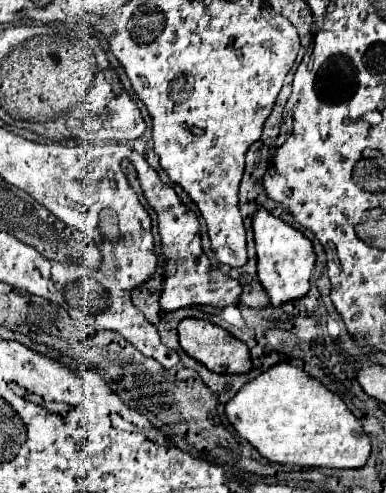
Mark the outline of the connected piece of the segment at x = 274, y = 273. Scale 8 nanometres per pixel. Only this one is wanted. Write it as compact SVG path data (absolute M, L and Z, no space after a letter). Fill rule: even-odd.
M260 206L260 210L256 210L252 216L252 230L258 256L258 278L268 292L270 302L278 306L282 302L302 298L310 288L310 272L316 260L312 242L284 220L272 216L272 212L268 212L264 206Z

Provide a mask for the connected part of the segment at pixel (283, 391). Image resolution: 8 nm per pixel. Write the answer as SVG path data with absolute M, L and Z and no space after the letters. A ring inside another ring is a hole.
M286 362L270 366L244 384L226 402L224 414L236 434L270 462L312 468L360 468L370 454L370 438L366 438L348 406L304 370Z

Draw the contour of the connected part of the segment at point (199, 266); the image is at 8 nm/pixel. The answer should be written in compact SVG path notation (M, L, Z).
M130 148L130 152L126 154L126 158L134 164L136 172L138 172L138 180L140 186L144 190L144 198L146 202L154 208L157 214L158 228L160 228L160 236L162 236L162 256L166 258L166 280L164 280L164 288L162 288L162 296L160 296L160 306L162 310L170 312L170 310L178 310L184 306L230 306L230 304L238 304L240 300L240 284L236 280L232 280L228 274L222 274L216 266L212 266L208 262L208 256L202 250L202 242L200 242L200 222L196 218L196 214L182 204L182 200L176 196L174 188L164 184L156 170L152 166L148 166L148 162L144 160L142 154L134 152Z

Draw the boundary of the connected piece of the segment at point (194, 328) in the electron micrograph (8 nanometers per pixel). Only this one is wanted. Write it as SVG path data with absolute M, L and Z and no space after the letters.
M184 318L178 324L178 338L180 338L180 346L182 350L198 360L200 364L204 364L208 370L216 372L216 374L246 374L252 364L250 364L250 352L246 348L246 344L242 344L238 338L234 338L228 330L208 322L208 320L198 320L198 318Z

